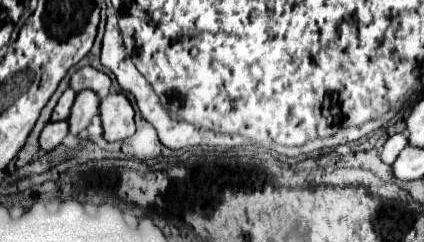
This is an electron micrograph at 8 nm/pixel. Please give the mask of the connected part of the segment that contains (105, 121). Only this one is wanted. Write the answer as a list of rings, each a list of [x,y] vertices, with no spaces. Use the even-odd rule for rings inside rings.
[[[110,92],[100,100],[100,118],[104,128],[104,138],[108,142],[118,142],[130,138],[134,128],[134,108],[124,94]]]

